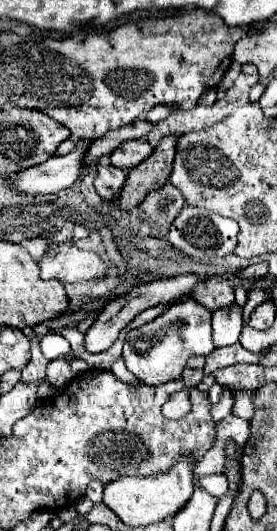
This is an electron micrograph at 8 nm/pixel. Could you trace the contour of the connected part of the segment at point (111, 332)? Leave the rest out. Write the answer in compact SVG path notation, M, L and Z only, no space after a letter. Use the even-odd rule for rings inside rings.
M187 273L187 275L177 275L177 277L167 277L167 279L157 279L151 283L141 283L137 287L133 287L129 293L115 297L113 301L109 301L103 311L99 313L97 321L93 323L93 327L85 333L85 349L89 353L101 353L105 349L109 349L115 339L119 337L119 331L131 323L135 319L135 315L139 315L141 311L155 307L155 305L163 305L163 303L173 303L175 299L181 299L185 295L189 295L201 281L205 279L205 275L195 275L195 273Z

